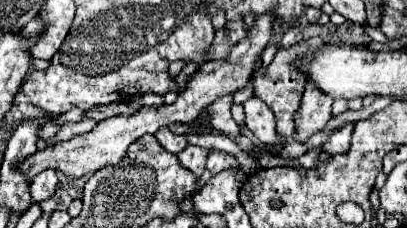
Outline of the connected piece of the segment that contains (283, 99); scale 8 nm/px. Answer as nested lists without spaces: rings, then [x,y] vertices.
[[[309,38],[309,40],[303,40],[295,46],[291,46],[289,50],[287,48],[279,48],[279,52],[275,54],[273,62],[269,66],[261,66],[259,70],[253,72],[253,88],[255,88],[255,96],[259,96],[275,114],[277,118],[277,134],[283,136],[285,140],[291,140],[295,138],[295,128],[293,128],[293,112],[299,108],[299,102],[301,102],[301,96],[303,96],[303,88],[305,88],[305,74],[299,72],[293,62],[303,56],[307,50],[317,50],[319,46],[323,44],[321,38]]]

